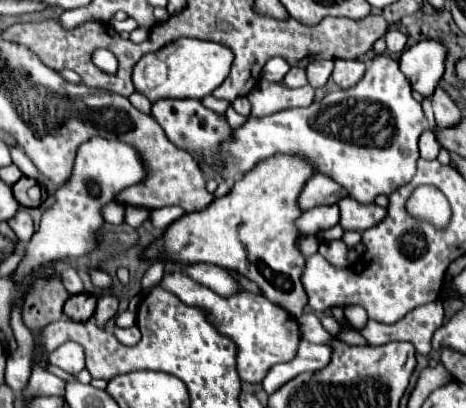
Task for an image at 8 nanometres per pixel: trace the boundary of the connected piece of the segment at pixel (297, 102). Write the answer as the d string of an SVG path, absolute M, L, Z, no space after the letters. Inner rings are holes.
M261 79L257 87L253 87L247 93L247 99L251 103L251 115L265 117L291 107L309 107L313 103L313 95L315 95L315 89L311 85L289 89L281 83L271 83Z

